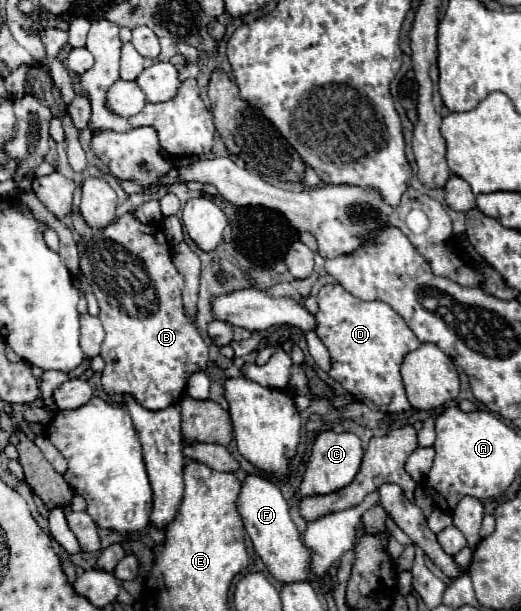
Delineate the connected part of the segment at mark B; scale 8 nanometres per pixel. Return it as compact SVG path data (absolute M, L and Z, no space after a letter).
M125 213L85 243L81 269L101 307L99 317L105 329L105 341L101 345L101 357L105 359L101 377L103 389L107 393L131 393L137 403L151 411L177 405L189 377L197 371L205 371L209 357L207 345L197 331L195 317L191 317L183 307L183 277L171 261L171 247L163 231L157 229L157 235L153 235L147 225L139 223L131 213Z

